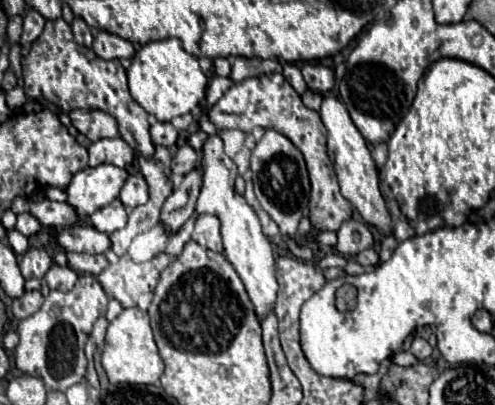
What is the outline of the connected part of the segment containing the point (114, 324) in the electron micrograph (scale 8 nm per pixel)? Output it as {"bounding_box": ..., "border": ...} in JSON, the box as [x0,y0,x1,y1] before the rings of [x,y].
{"bounding_box":[101,307,163,385],"border":[[[139,307],[125,309],[117,319],[109,323],[107,337],[105,337],[105,347],[101,355],[103,369],[113,383],[129,383],[129,385],[151,385],[157,383],[161,373],[163,373],[163,361],[159,357],[151,325],[149,325],[149,315],[141,311]]]}

